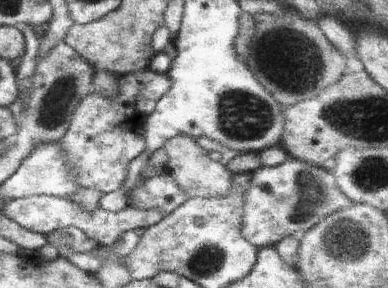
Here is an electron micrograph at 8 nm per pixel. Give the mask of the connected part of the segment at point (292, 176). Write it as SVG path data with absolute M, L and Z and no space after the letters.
M298 159L277 166L260 166L253 172L247 189L242 235L258 249L276 245L286 236L300 236L324 216L349 208L356 203L339 189L333 171Z

